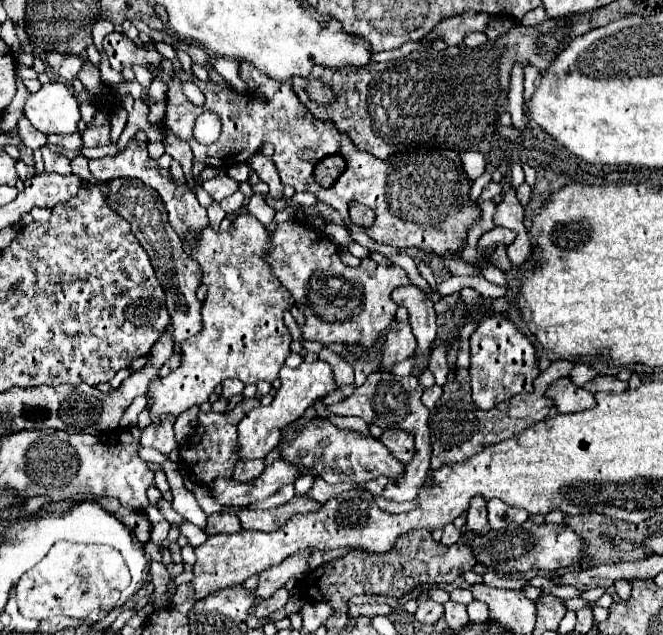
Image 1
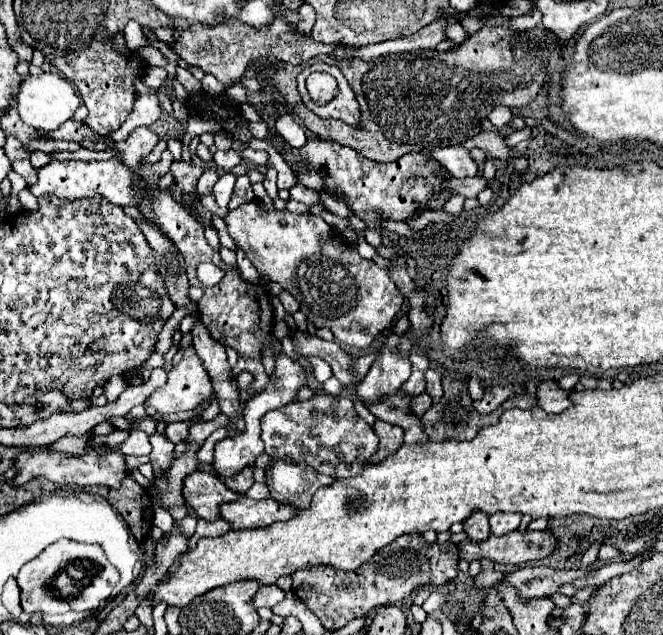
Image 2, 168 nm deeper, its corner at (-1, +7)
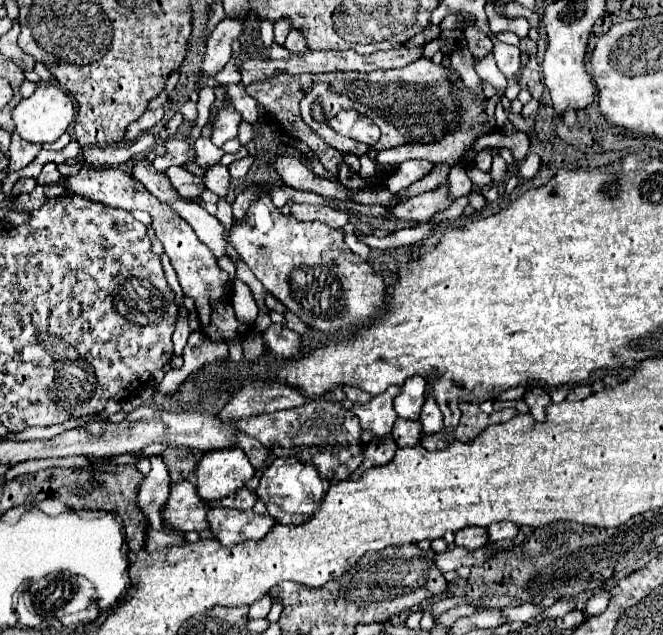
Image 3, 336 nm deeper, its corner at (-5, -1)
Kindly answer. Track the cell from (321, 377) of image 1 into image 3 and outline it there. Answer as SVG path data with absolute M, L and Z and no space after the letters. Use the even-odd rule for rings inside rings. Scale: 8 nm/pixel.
M238 446L206 452L196 466L196 492L204 502L218 502L244 488L254 466Z

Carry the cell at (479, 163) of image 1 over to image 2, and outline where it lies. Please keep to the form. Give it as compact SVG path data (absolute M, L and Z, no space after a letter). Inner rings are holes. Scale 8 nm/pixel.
M464 146L452 148L438 148L434 150L434 158L448 168L454 178L468 178L478 174L478 164L470 156L470 150Z

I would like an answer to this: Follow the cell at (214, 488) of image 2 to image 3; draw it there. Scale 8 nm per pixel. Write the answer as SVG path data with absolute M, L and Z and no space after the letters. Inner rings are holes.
M182 480L170 486L170 496L162 508L162 522L168 530L202 532L208 528L206 512L208 504L196 496L194 484Z

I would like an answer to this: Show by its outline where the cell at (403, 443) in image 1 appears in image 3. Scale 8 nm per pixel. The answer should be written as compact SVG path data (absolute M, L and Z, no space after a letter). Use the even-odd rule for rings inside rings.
M392 436L386 438L374 438L368 446L366 446L366 458L362 460L362 464L354 470L354 476L350 478L358 478L364 470L372 468L372 466L384 466L394 458L394 452L398 450L396 442L392 440Z

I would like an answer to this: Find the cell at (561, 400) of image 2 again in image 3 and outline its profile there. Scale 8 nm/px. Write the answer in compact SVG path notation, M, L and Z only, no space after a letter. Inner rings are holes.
M532 386L526 394L524 394L524 402L528 404L528 408L530 408L530 414L534 416L534 420L538 420L538 422L542 422L544 420L544 410L546 410L546 406L550 404L550 396L548 396L548 392L542 388L542 386Z

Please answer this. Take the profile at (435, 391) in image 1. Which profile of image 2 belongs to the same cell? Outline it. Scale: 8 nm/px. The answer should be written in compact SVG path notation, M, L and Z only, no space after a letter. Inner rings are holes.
M426 392L418 394L418 396L412 400L412 408L414 408L414 414L416 414L416 416L422 416L430 406L432 406L432 398L430 398Z

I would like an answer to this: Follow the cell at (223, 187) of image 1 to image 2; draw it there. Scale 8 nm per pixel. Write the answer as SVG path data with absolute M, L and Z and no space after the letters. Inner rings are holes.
M206 170L202 176L200 176L200 180L198 180L198 186L196 186L196 192L202 196L202 194L212 194L212 188L214 188L214 184L218 182L218 172L214 172L214 170Z

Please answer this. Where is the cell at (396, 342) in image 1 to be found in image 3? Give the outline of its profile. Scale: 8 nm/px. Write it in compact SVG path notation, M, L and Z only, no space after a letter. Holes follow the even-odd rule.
M398 386L388 388L386 392L374 396L368 404L352 404L354 416L358 416L362 430L370 430L376 438L386 438L386 434L392 432L392 426L398 418L394 410L394 396L398 394Z

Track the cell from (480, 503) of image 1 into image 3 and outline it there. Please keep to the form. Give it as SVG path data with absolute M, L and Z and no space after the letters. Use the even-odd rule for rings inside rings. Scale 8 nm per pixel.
M468 526L456 532L456 546L464 546L468 550L478 550L488 544L488 534L486 528L478 526Z

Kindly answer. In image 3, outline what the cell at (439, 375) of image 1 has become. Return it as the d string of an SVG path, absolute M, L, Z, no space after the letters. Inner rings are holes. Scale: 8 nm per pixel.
M426 396L424 408L422 408L422 414L420 414L418 420L420 420L420 424L422 424L422 436L428 436L428 434L438 432L438 430L444 428L440 408L438 408L438 404L434 402L434 398L430 398L430 396Z

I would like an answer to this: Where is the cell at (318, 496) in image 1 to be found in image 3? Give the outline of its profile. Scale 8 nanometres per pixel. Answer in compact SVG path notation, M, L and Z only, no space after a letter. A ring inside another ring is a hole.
M276 458L268 468L266 472L262 474L260 478L260 486L256 488L256 496L258 500L262 500L268 508L268 514L280 522L280 524L302 524L306 522L320 506L322 502L322 496L324 496L324 482L322 478L318 476L318 470L312 466L312 464L302 464L302 462L292 462L290 458Z

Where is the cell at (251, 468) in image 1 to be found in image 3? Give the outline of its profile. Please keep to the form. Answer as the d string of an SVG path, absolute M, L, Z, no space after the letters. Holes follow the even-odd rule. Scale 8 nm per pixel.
M240 488L232 496L226 496L220 500L222 506L226 508L236 508L236 510L250 510L256 504L256 494L248 488Z

